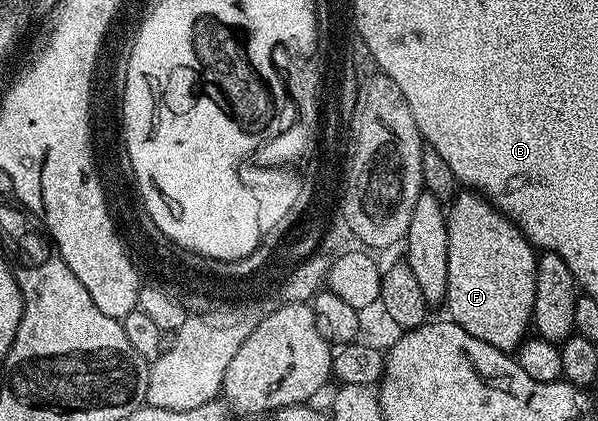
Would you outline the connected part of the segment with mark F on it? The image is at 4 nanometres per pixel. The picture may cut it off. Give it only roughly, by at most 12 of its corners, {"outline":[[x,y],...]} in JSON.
{"outline":[[473,190],[447,208],[448,319],[521,347],[537,257]]}

